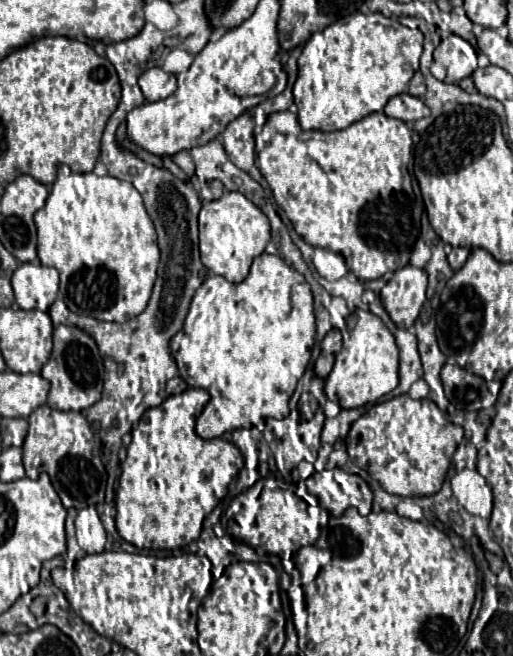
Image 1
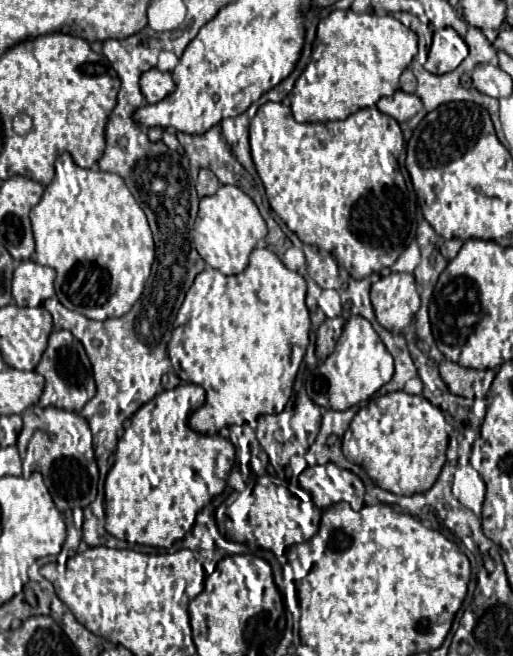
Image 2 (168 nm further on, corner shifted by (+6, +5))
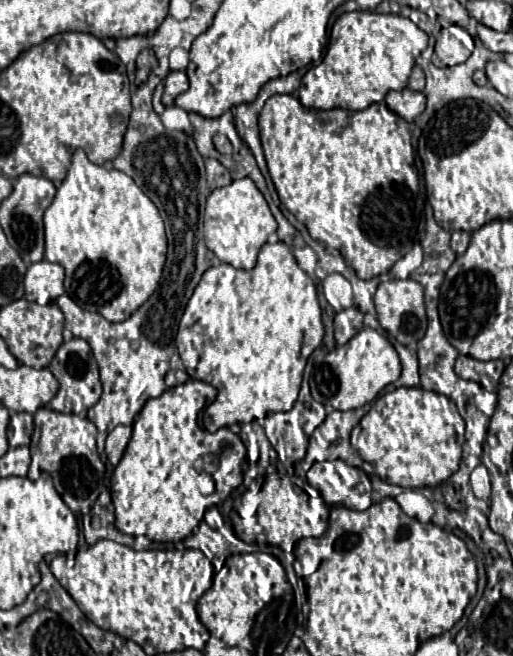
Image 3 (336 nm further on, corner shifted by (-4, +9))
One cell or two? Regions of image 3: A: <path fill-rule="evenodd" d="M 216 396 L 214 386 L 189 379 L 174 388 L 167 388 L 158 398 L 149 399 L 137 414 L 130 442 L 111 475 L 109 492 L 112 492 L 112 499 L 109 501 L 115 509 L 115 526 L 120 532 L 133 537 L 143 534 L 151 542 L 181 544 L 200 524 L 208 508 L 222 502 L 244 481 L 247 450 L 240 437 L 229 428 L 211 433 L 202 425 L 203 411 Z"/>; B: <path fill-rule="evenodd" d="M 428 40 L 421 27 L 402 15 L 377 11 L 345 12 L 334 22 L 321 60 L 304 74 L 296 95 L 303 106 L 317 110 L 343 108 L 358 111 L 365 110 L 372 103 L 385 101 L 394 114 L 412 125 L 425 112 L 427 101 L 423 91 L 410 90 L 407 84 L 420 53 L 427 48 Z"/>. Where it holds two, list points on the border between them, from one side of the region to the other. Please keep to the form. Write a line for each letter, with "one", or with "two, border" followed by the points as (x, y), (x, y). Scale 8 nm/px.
A: one
B: two, border (406, 87), (391, 90), (384, 97), (385, 100)

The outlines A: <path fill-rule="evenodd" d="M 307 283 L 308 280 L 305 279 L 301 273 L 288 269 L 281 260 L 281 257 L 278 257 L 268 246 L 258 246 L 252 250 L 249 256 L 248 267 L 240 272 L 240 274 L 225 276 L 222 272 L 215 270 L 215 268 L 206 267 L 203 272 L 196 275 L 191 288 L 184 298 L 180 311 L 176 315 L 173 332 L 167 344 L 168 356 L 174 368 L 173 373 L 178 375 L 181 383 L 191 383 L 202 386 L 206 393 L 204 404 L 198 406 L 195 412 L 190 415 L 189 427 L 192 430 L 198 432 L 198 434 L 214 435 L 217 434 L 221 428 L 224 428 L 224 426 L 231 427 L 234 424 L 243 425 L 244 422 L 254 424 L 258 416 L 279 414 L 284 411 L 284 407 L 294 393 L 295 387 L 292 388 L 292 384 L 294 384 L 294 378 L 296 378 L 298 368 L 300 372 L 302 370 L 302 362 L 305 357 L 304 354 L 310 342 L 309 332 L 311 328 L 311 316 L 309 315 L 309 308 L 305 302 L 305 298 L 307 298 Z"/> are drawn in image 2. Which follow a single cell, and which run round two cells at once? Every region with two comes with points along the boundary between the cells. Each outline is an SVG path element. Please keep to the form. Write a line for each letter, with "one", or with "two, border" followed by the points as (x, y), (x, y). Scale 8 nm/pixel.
A: one

